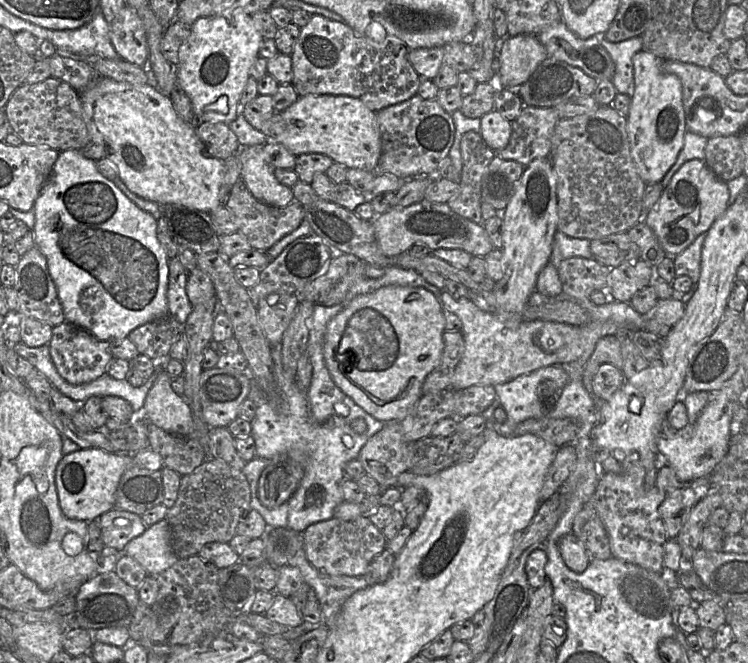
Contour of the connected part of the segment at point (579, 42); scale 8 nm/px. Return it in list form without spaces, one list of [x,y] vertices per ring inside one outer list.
[[[560,21],[542,30],[537,37],[545,47],[548,58],[577,67],[597,80],[612,80],[615,64],[601,45],[601,36],[582,39]]]

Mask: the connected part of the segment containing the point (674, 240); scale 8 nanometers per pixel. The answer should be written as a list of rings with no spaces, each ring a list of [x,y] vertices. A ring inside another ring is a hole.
[[[692,159],[685,162],[673,175],[659,200],[644,214],[641,221],[653,230],[667,256],[675,257],[700,234],[706,233],[729,205],[730,191],[727,182],[718,178],[704,160]]]

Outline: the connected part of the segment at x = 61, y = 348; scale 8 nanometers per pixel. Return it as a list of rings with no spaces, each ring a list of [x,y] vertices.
[[[67,321],[52,328],[48,347],[51,360],[60,376],[74,385],[88,383],[104,375],[113,357],[109,341],[101,341],[87,330]]]

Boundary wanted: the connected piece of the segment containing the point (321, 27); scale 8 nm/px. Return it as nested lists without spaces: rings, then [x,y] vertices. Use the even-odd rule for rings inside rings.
[[[315,14],[301,28],[291,54],[293,70],[291,84],[299,96],[307,94],[351,96],[360,99],[372,111],[378,112],[388,106],[404,102],[417,93],[419,75],[408,59],[409,51],[406,44],[394,36],[387,37],[379,46],[372,46],[346,23]]]

